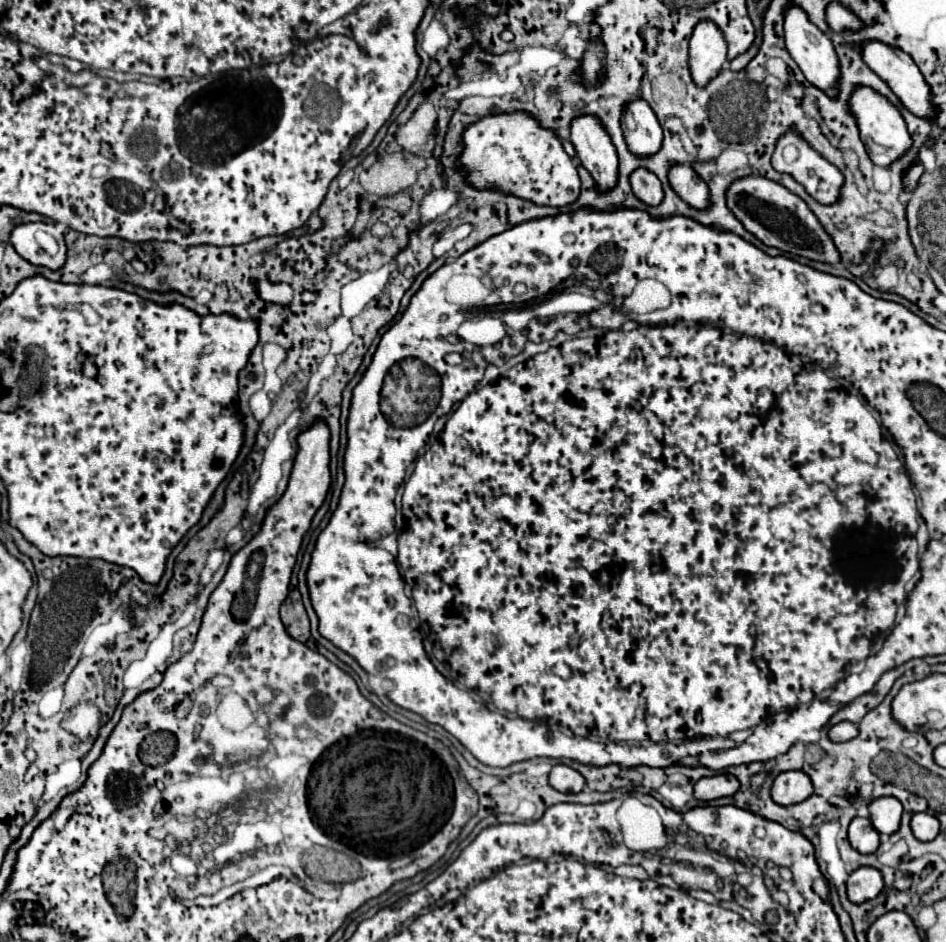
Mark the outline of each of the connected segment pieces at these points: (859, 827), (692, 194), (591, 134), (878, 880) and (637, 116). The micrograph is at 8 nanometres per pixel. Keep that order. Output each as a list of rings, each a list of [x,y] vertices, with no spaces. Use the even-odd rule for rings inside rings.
[[[855,818],[849,826],[849,842],[861,854],[873,854],[879,848],[879,832],[869,818]]]
[[[679,164],[669,170],[669,182],[673,190],[687,202],[691,208],[705,210],[709,208],[709,186],[707,182],[693,172],[689,164]]]
[[[579,116],[571,122],[571,142],[579,162],[595,180],[597,192],[617,186],[617,152],[597,116]]]
[[[863,866],[863,868],[857,868],[855,872],[849,874],[847,896],[851,902],[861,904],[861,902],[877,898],[877,894],[883,890],[883,886],[885,884],[883,884],[881,872],[877,868]]]
[[[645,100],[627,104],[621,126],[625,142],[635,156],[653,156],[653,152],[659,152],[663,142],[663,128]]]

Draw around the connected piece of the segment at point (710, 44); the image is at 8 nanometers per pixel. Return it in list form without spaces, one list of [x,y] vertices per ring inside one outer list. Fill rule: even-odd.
[[[703,20],[695,26],[689,44],[691,78],[699,88],[705,88],[705,84],[709,84],[727,62],[725,38],[713,22]]]

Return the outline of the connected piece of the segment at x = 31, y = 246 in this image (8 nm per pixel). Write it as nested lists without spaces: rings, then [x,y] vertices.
[[[22,223],[11,232],[11,244],[27,262],[59,270],[66,261],[66,228],[61,223]]]

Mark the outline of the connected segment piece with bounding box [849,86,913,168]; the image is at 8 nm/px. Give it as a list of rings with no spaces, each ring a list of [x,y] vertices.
[[[859,86],[853,92],[849,104],[851,104],[853,116],[857,118],[857,124],[859,124],[859,130],[861,130],[861,140],[865,142],[865,148],[867,148],[869,158],[873,160],[873,164],[877,164],[881,168],[889,168],[895,160],[903,158],[909,152],[909,148],[913,144],[911,134],[907,132],[905,120],[899,114],[899,110],[885,96],[881,96],[873,88]]]

